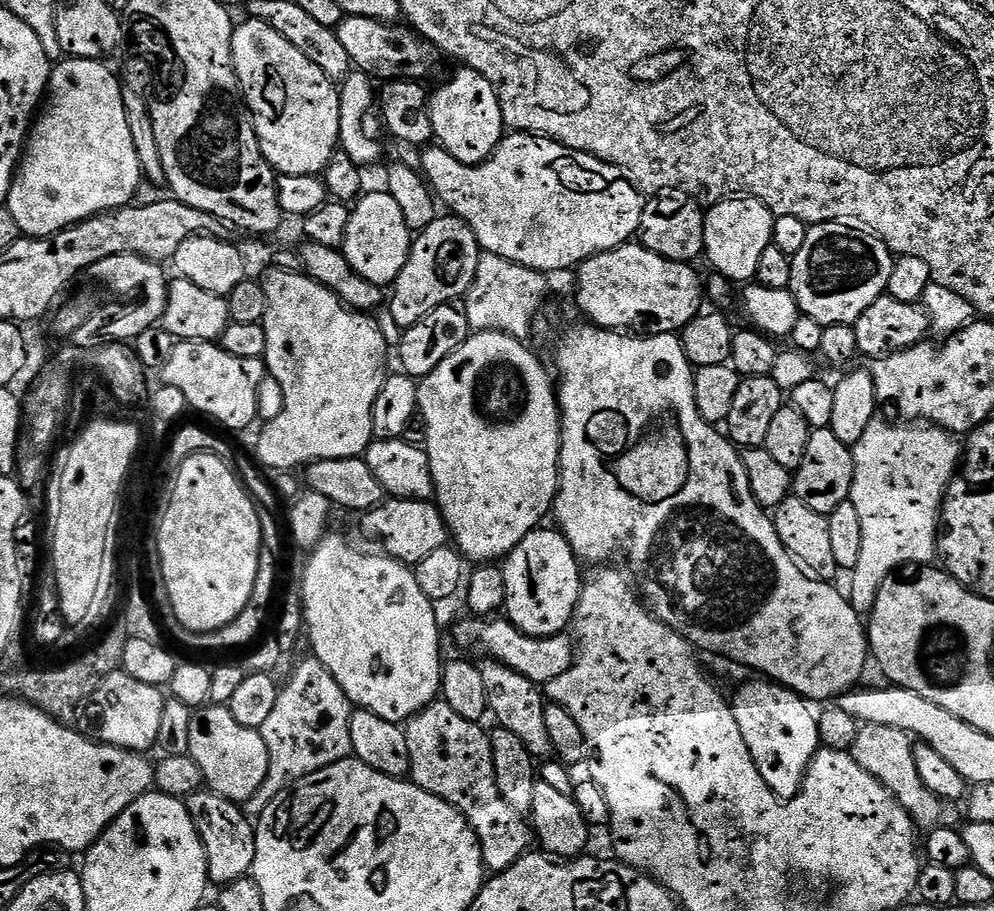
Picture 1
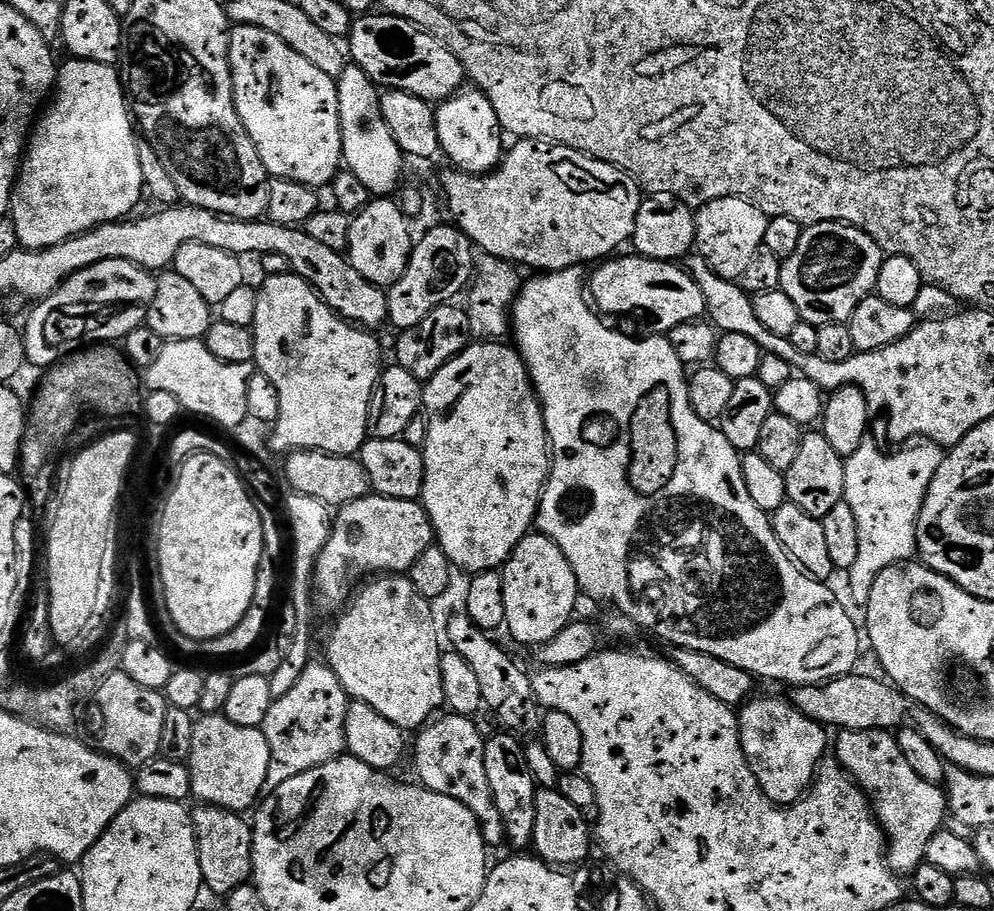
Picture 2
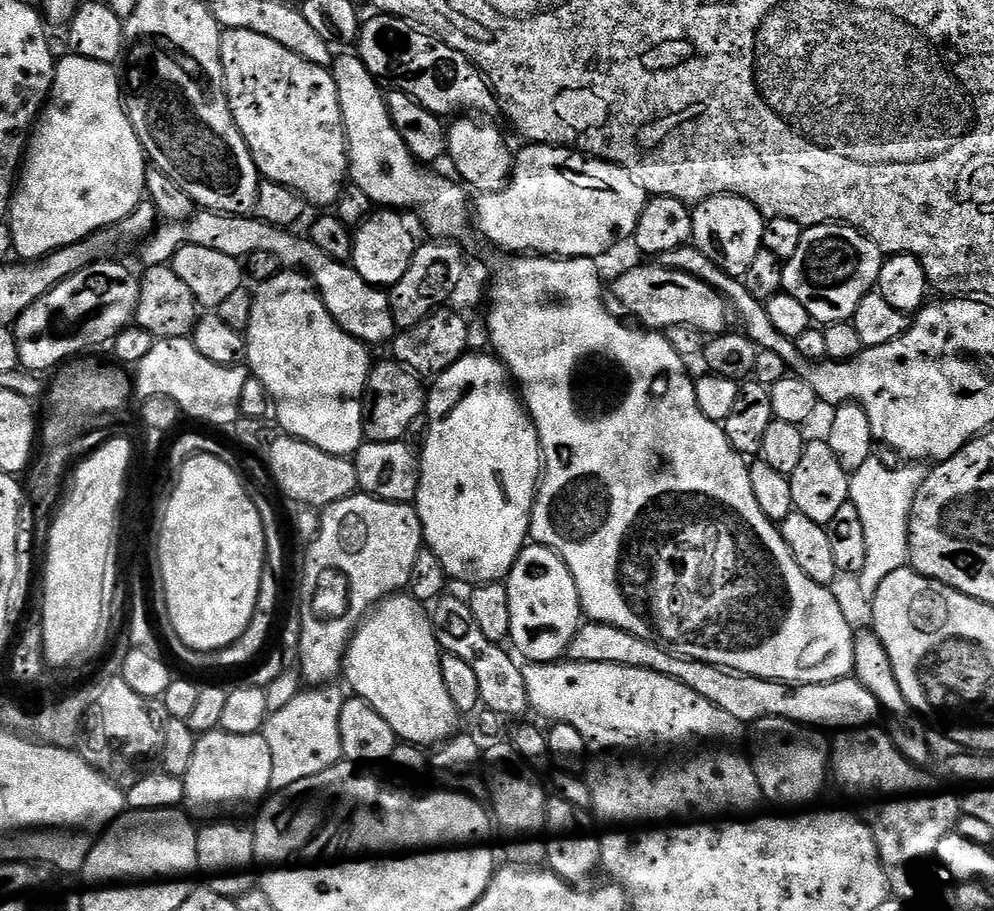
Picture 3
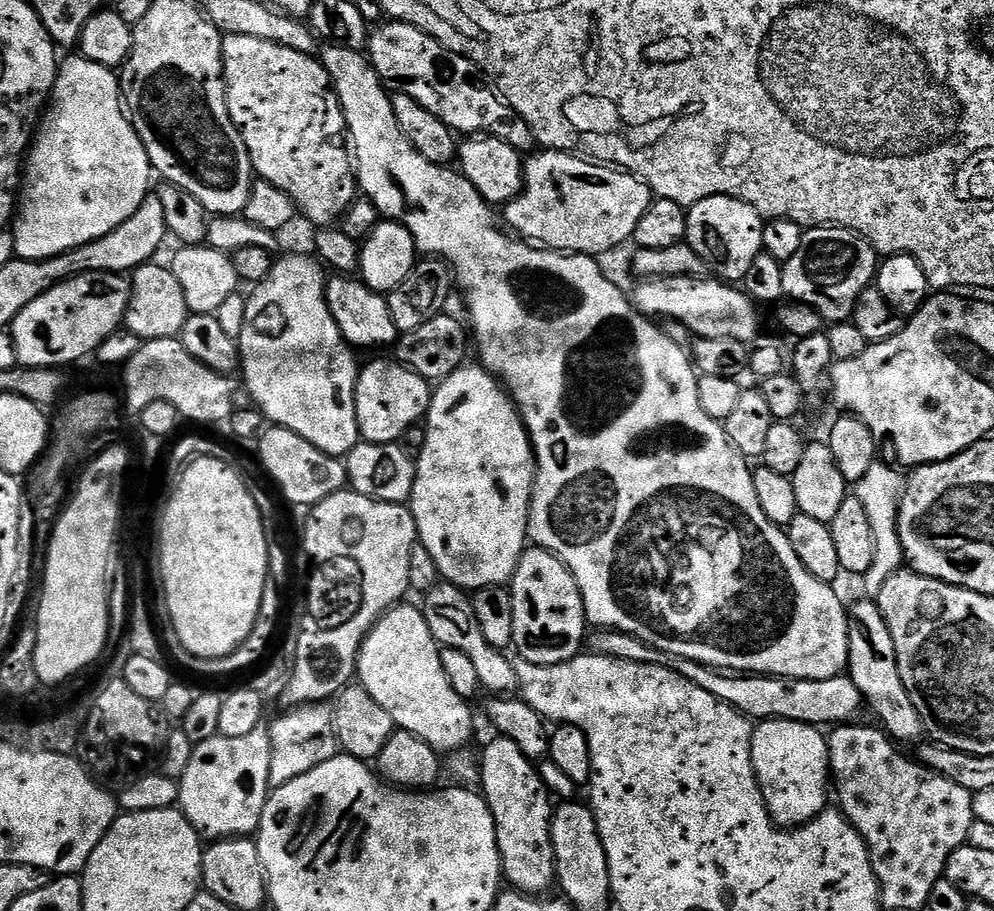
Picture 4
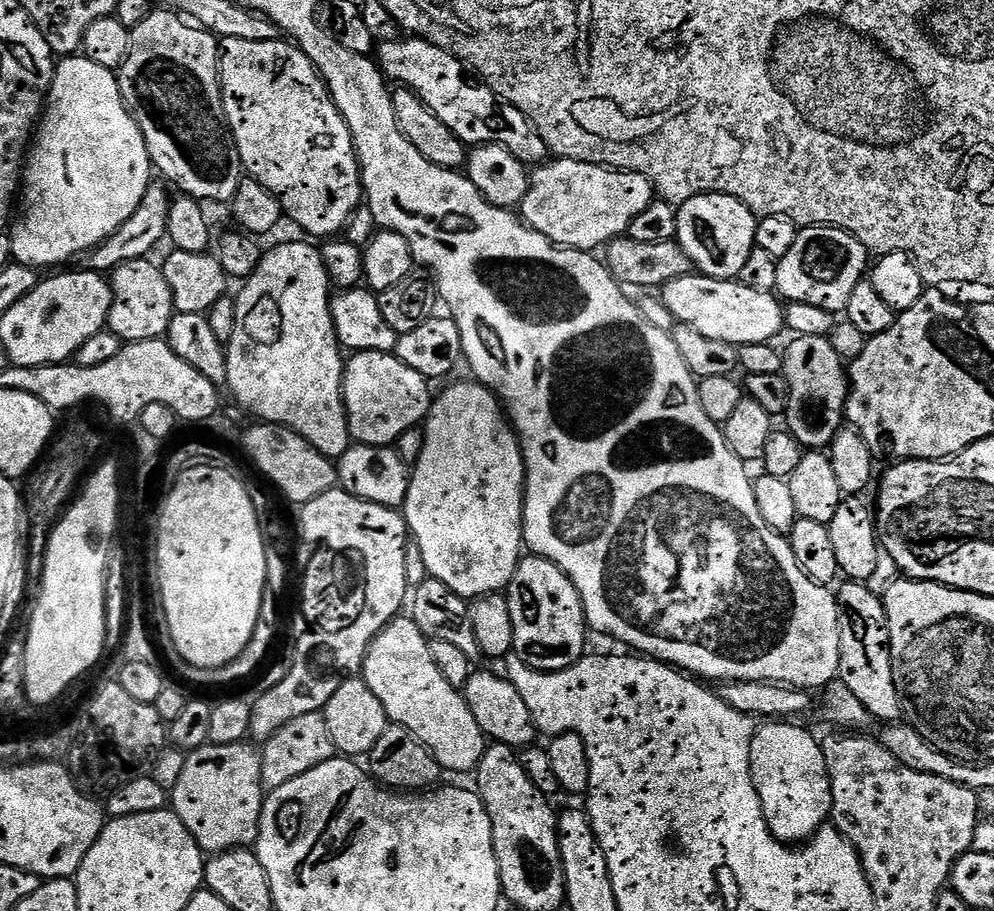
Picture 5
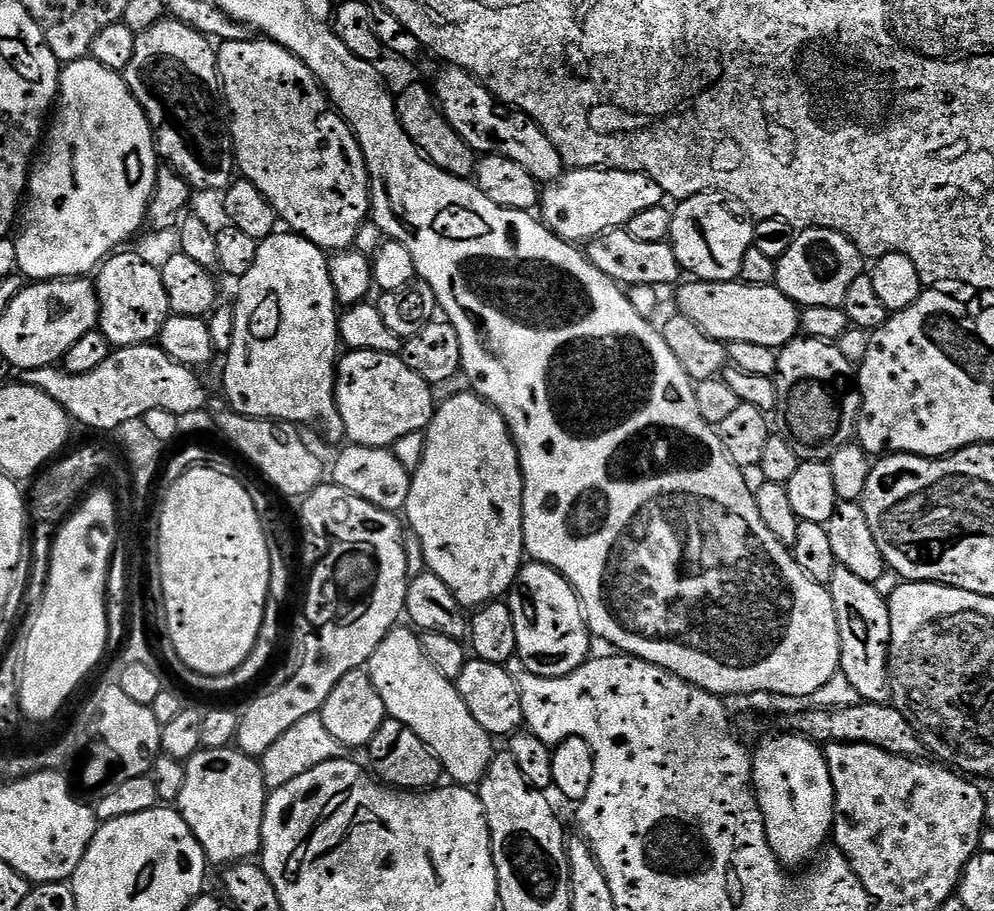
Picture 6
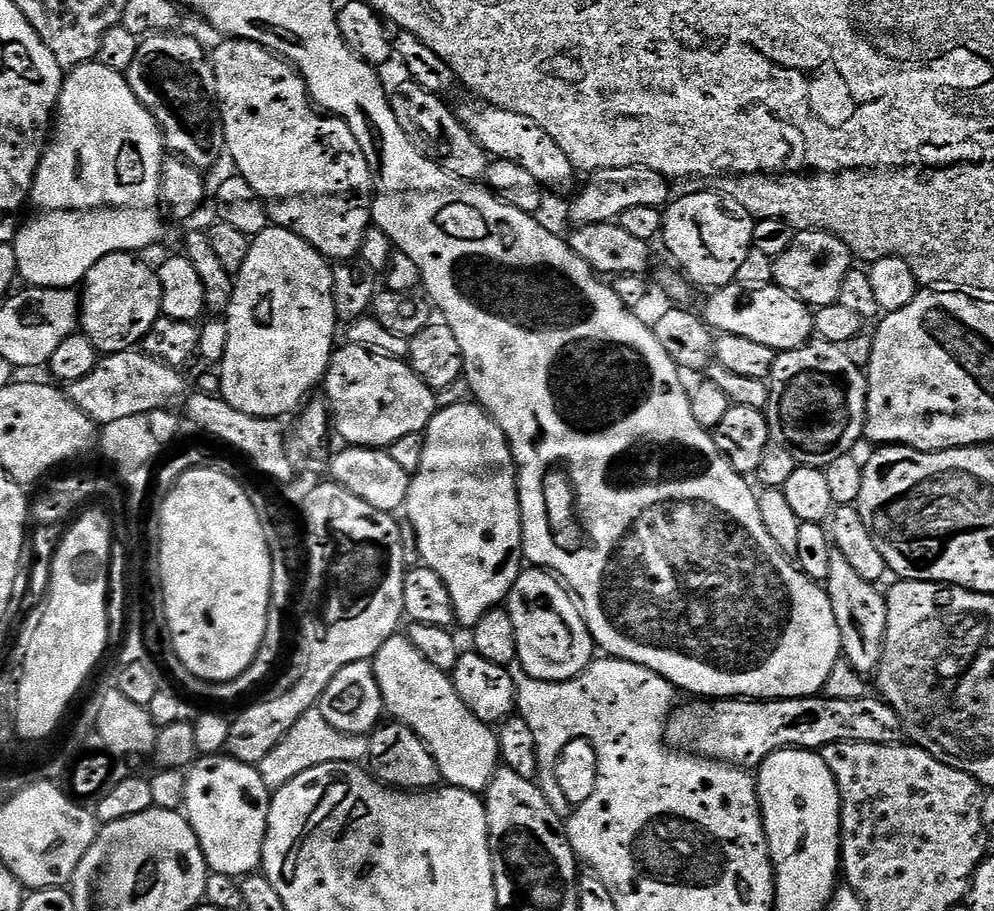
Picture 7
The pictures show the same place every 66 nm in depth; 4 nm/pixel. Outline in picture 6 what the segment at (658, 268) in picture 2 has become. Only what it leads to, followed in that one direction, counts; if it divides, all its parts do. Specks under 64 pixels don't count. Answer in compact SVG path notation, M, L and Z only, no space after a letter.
M696 280L687 284L681 283L675 289L676 304L679 315L690 318L704 333L715 340L724 341L725 345L734 342L754 342L754 346L766 346L767 348L781 349L790 341L797 339L801 331L801 309L789 296L782 294L779 288L772 284L754 286L743 282L729 282L726 284L714 284L707 280Z

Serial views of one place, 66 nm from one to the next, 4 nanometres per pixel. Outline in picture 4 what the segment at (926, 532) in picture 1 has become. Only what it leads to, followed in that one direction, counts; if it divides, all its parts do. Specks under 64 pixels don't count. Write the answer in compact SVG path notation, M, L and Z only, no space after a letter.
M883 462L872 464L864 477L854 484L854 495L862 502L866 518L870 518L870 530L874 530L874 562L862 577L864 588L868 591L865 593L872 598L879 597L880 587L886 582L886 578L901 571L905 563L904 551L896 529L896 511L902 495L902 476L895 472L895 467L892 468L887 468Z

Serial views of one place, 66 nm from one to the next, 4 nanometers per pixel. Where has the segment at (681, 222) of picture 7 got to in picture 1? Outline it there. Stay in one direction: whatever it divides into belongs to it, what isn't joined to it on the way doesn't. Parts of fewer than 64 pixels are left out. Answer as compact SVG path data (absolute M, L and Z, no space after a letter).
M729 198L713 204L704 217L704 251L703 255L713 264L719 275L730 282L744 280L755 281L758 261L772 244L773 214L761 200L751 198Z

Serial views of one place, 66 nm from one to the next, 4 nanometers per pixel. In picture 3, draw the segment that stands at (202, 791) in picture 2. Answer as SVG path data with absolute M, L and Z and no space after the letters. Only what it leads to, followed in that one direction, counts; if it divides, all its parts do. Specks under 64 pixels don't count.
M223 730L203 733L196 741L194 758L190 758L190 766L183 776L185 801L196 808L259 805L270 792L271 761L270 746L266 746L262 734L230 734Z

